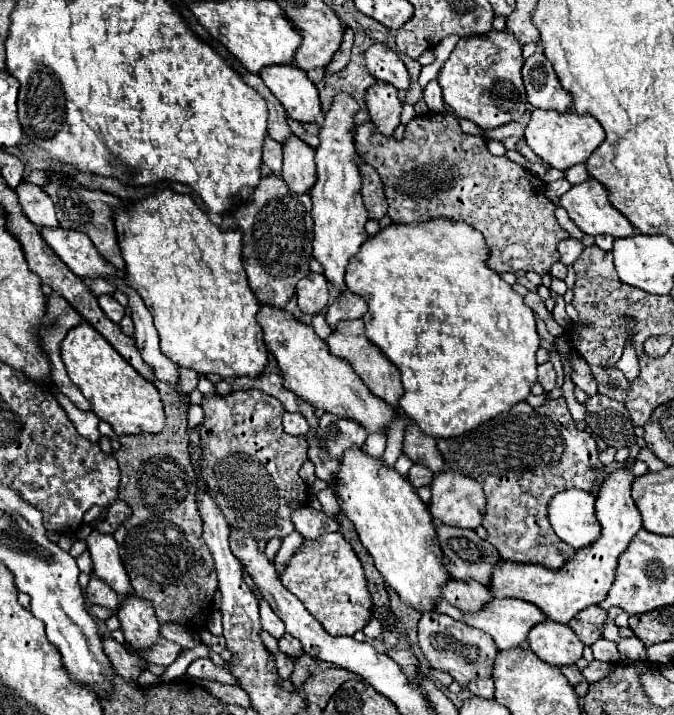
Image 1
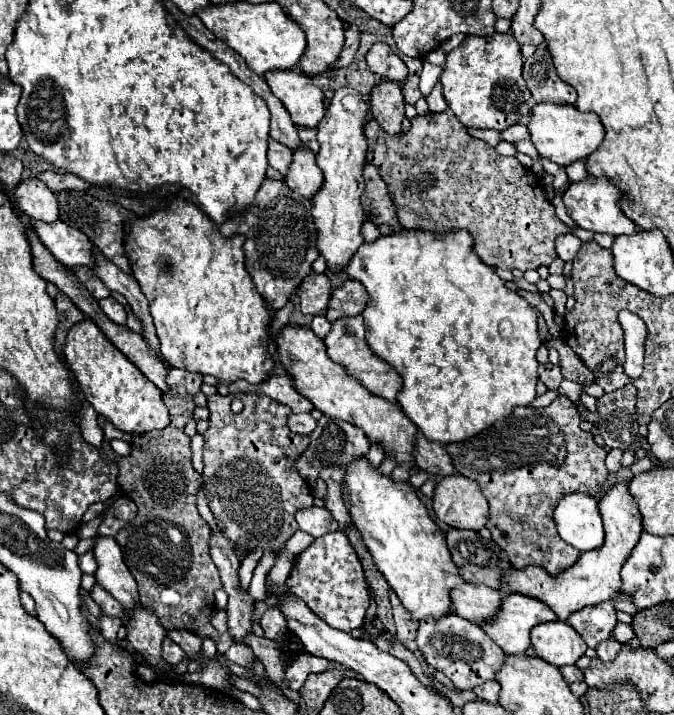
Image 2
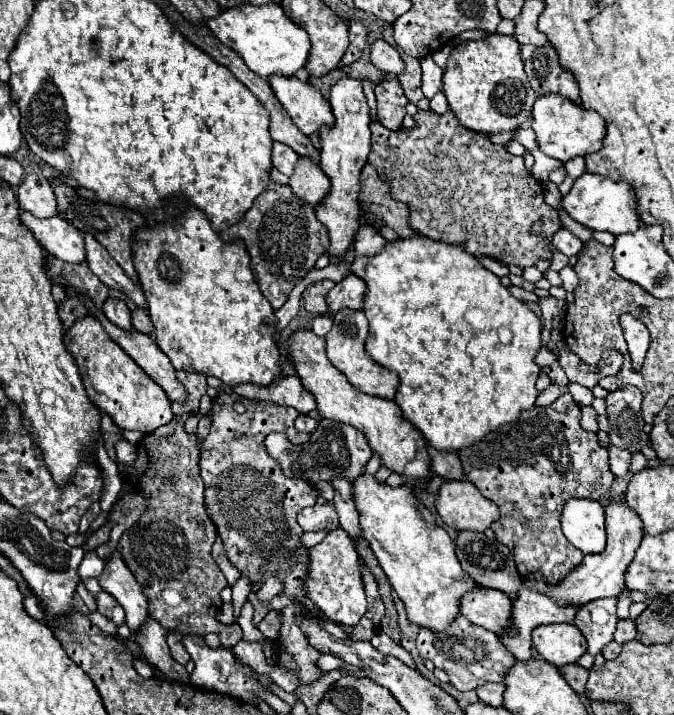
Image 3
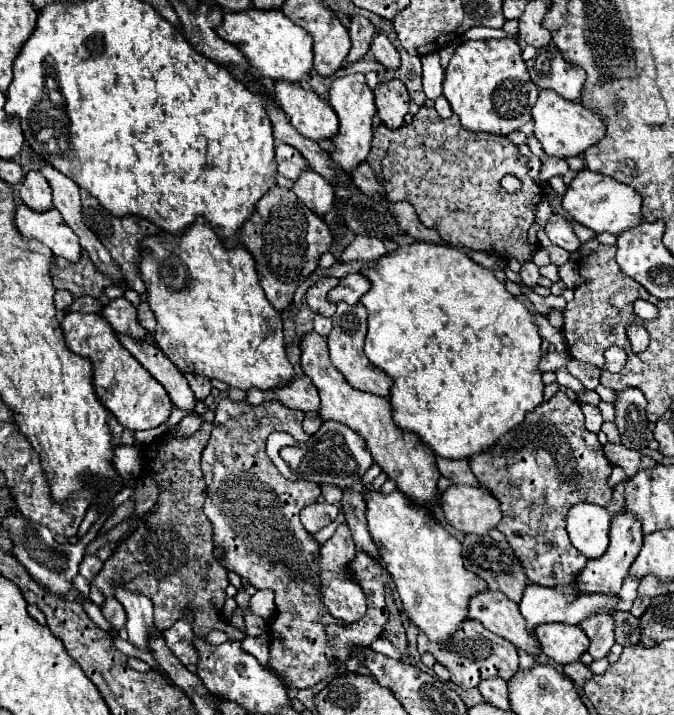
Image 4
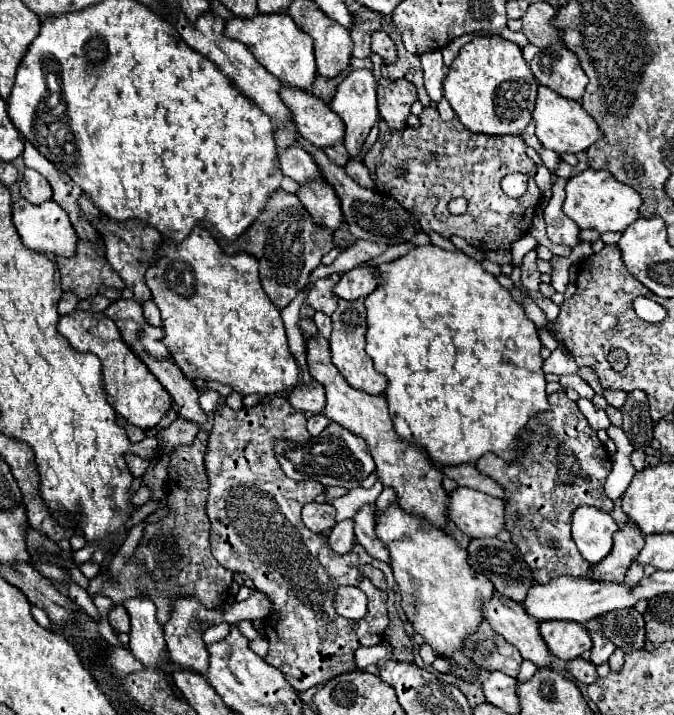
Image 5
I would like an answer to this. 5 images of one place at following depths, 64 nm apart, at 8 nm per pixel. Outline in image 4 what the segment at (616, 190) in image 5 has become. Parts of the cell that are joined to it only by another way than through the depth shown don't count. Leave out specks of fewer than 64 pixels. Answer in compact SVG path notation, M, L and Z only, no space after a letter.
M588 168L576 174L576 178L572 180L562 198L562 208L574 222L592 228L594 232L610 232L616 236L642 222L640 206L642 206L642 196L632 186L620 184L610 176L592 172Z

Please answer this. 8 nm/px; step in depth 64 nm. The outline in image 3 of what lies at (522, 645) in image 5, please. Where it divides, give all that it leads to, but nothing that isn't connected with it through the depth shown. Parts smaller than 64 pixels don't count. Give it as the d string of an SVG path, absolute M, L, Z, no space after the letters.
M474 588L462 596L460 612L472 624L478 624L496 634L516 634L512 624L512 600L500 590Z

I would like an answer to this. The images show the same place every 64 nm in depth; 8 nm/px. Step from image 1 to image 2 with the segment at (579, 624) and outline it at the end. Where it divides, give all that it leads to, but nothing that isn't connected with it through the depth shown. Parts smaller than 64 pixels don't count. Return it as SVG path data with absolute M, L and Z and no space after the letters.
M620 595L613 600L606 600L594 606L584 606L580 612L574 612L568 618L568 624L584 638L590 648L610 638L616 626L616 602L631 601L628 595Z

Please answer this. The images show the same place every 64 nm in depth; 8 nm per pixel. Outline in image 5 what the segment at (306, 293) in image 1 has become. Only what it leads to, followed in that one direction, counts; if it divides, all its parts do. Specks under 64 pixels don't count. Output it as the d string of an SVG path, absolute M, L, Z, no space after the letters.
M330 274L326 278L320 278L316 280L310 290L308 290L308 302L314 310L320 310L324 314L332 314L336 310L336 304L338 304L338 298L334 294L334 286L338 284L340 280L340 274Z

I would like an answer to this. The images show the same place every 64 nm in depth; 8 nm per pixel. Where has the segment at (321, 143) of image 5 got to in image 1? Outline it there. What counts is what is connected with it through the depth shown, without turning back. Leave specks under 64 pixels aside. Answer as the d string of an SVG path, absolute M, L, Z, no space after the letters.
M286 64L286 66L268 66L260 72L264 84L272 90L272 94L282 102L288 116L296 122L322 124L322 108L320 94L316 86L308 80L306 72Z

